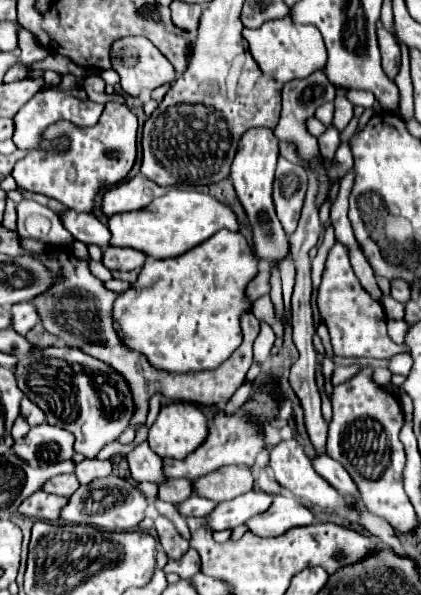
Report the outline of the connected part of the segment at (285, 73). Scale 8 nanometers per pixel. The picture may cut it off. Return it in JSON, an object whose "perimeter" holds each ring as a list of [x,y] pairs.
{"perimeter":[[[291,16],[279,20],[267,20],[257,30],[243,30],[243,38],[249,42],[249,50],[259,64],[259,68],[275,78],[281,84],[287,84],[295,78],[307,78],[317,70],[323,70],[327,64],[327,50],[321,38],[321,32],[315,26],[301,26],[291,20]]]}

